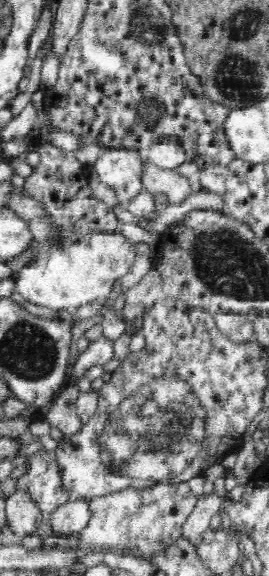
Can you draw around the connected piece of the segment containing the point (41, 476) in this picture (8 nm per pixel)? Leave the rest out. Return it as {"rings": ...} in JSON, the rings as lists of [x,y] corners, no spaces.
{"rings":[[[39,450],[25,461],[29,462],[29,467],[18,478],[16,490],[28,493],[45,515],[70,500],[68,491],[62,486],[54,451]]]}

